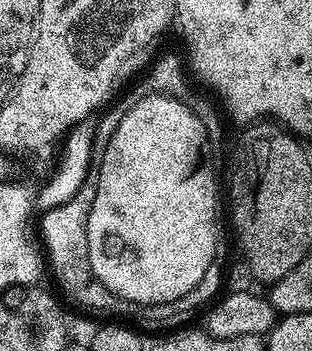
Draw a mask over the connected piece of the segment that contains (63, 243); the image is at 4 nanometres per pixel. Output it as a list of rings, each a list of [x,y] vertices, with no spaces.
[[[88,169],[87,174],[91,176],[91,179],[85,177],[81,189],[77,189],[77,193],[73,193],[73,197],[65,201],[65,205],[57,205],[57,209],[42,212],[44,243],[42,246],[45,248],[45,259],[49,264],[49,271],[55,274],[60,289],[71,294],[73,302],[80,303],[83,307],[92,307],[95,311],[111,311],[115,306],[120,306],[121,300],[113,293],[109,293],[105,285],[95,280],[87,256],[87,222],[89,209],[93,205],[91,191],[97,193],[95,171]]]

